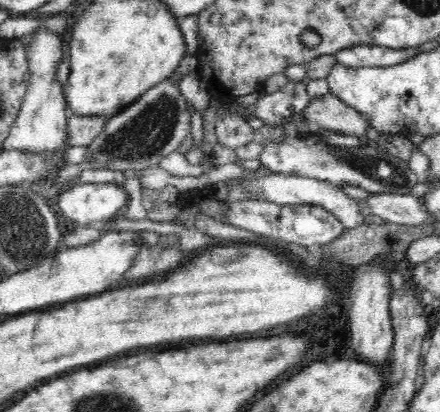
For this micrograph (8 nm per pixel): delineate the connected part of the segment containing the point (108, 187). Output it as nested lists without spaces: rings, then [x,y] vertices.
[[[114,181],[106,184],[77,184],[64,186],[58,195],[58,203],[60,212],[68,219],[68,224],[77,224],[80,226],[90,225],[117,218],[126,211],[129,203],[128,193],[122,186],[114,183]]]

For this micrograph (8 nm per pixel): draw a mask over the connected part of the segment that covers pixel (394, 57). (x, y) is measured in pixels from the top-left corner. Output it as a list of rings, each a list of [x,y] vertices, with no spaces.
[[[360,45],[336,52],[337,64],[348,67],[386,67],[406,63],[419,54],[416,47],[392,49],[380,46]]]

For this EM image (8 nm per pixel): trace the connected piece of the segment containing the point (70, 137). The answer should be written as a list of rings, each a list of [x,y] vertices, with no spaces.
[[[68,115],[66,122],[66,145],[70,146],[88,146],[92,144],[98,134],[104,132],[106,122],[110,118],[100,116],[78,116]]]

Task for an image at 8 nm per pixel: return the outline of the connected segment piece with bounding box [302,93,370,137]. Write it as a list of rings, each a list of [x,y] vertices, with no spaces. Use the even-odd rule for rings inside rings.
[[[335,94],[311,99],[304,108],[304,121],[317,122],[322,128],[333,132],[342,132],[350,136],[362,136],[370,128],[364,113],[344,104]]]

